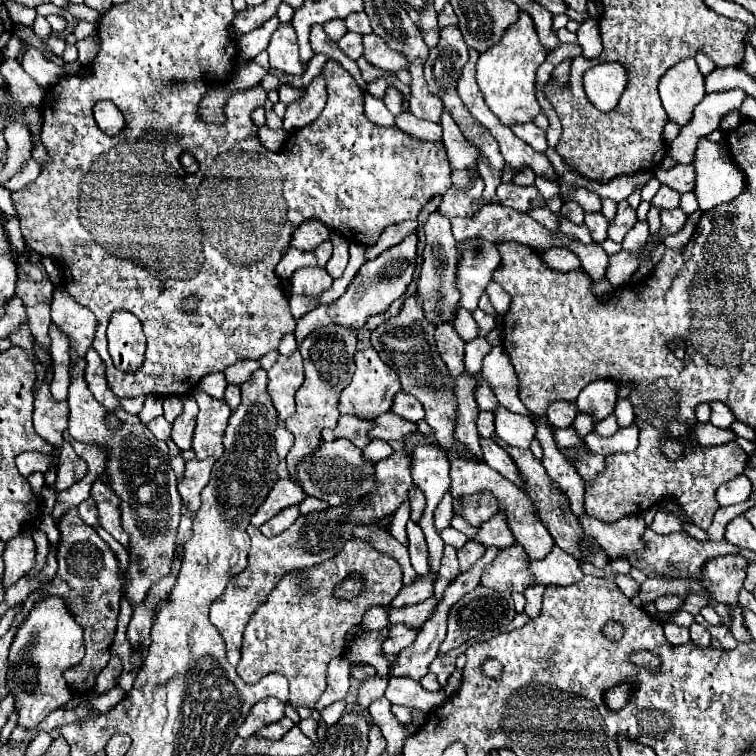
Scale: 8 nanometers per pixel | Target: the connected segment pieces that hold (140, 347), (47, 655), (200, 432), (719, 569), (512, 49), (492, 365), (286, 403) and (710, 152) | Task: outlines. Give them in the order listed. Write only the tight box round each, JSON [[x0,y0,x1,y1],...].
[[108,311,146,371],[8,595,84,729],[192,389,232,459],[700,555,748,607],[478,11,546,125],[482,345,530,415],[268,351,304,419],[694,137,744,211]]

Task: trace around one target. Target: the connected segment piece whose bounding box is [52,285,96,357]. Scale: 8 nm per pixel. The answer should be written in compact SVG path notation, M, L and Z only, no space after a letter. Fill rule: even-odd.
M56 287L54 301L52 301L52 323L58 325L70 339L78 355L86 355L88 347L92 347L94 331L96 331L96 317L90 309L76 303L64 287Z

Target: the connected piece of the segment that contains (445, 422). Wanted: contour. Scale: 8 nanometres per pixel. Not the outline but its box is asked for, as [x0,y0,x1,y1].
[370,295,474,459]

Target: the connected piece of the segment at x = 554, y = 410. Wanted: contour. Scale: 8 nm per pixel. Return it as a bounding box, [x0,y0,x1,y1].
[550,401,576,427]

